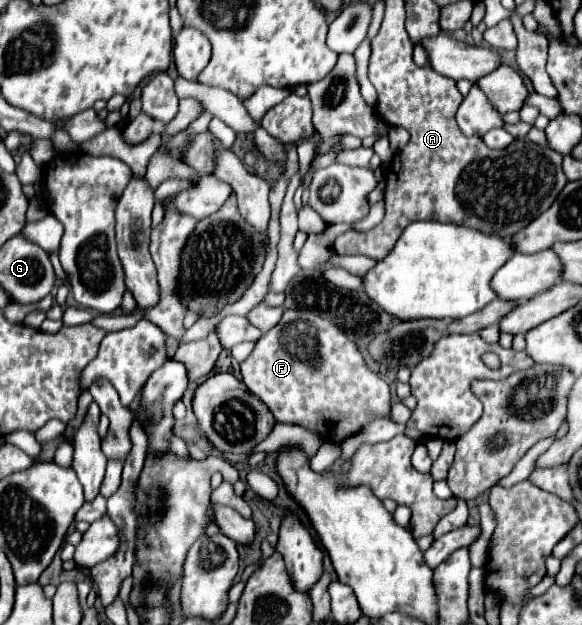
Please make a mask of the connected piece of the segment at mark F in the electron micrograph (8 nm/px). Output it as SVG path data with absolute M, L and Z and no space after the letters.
M285 310L281 322L257 340L255 350L241 364L241 376L245 386L267 404L277 422L303 426L333 444L355 436L375 418L385 418L391 408L387 382L367 368L357 346L333 322L309 310Z

